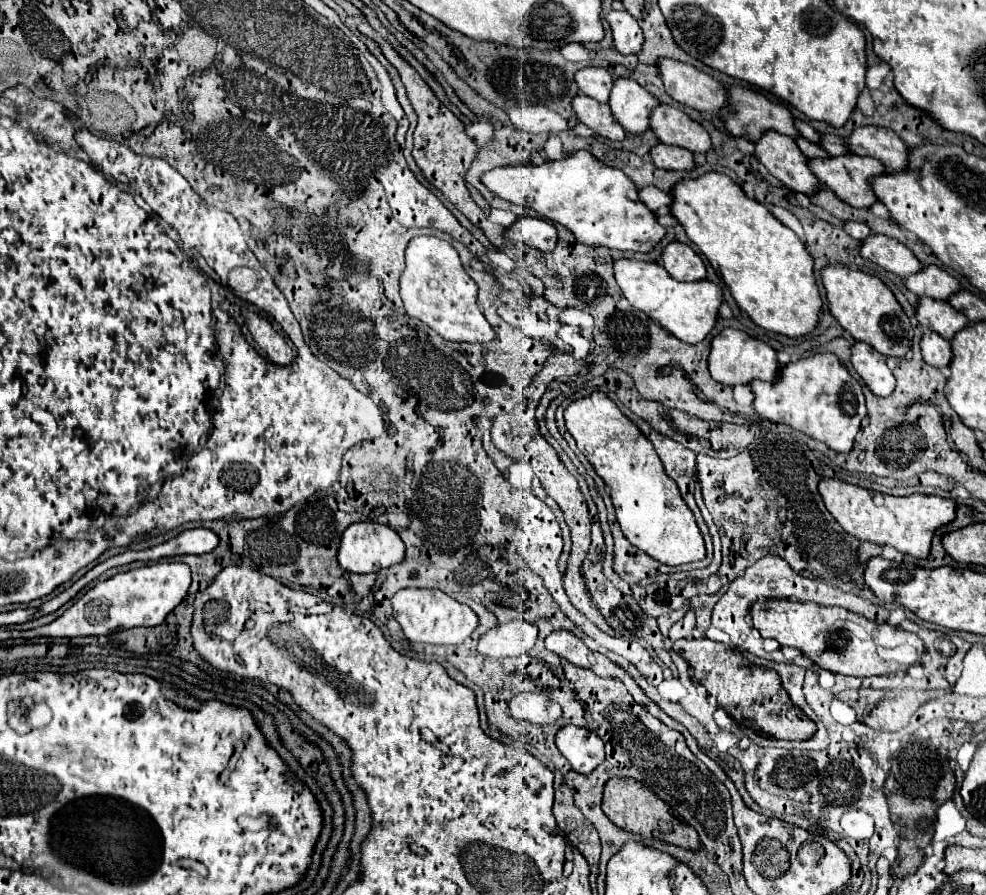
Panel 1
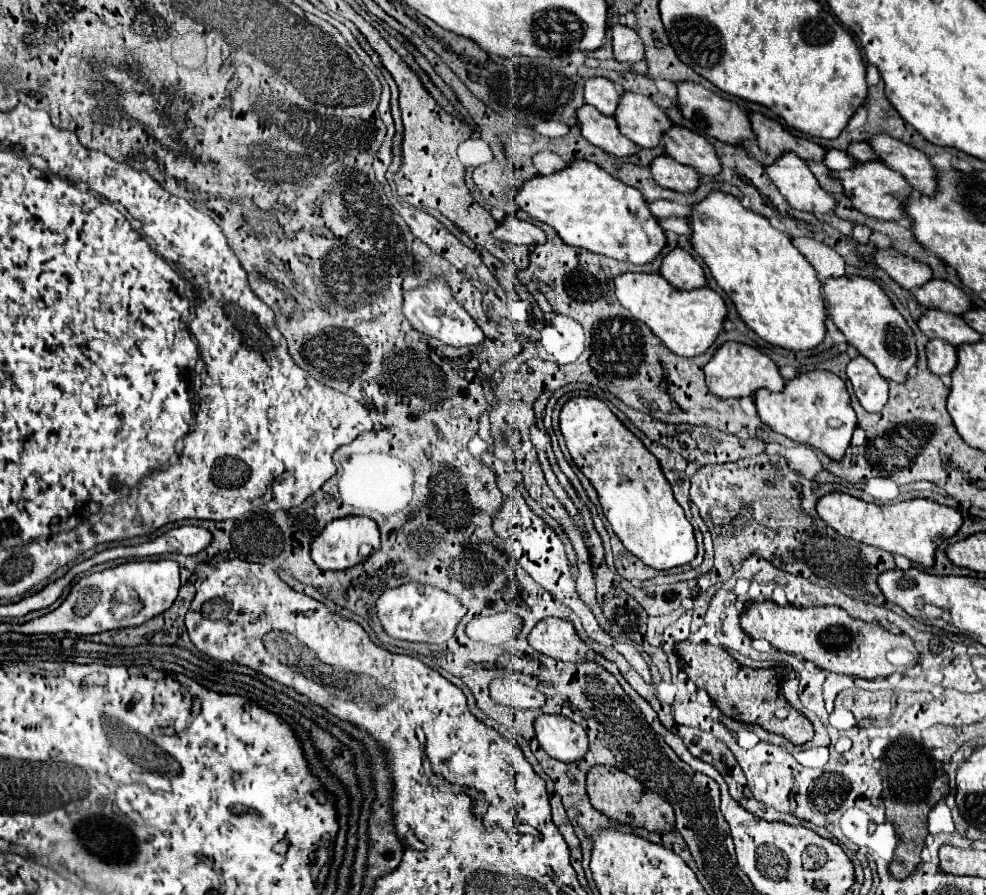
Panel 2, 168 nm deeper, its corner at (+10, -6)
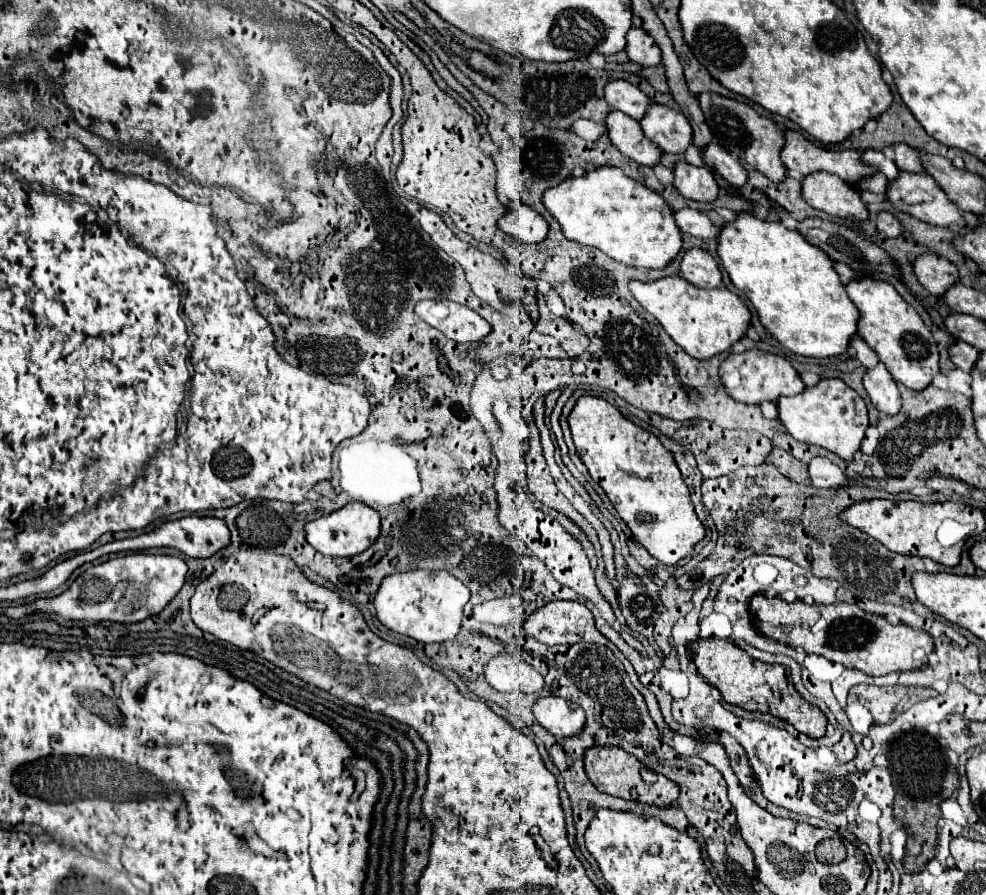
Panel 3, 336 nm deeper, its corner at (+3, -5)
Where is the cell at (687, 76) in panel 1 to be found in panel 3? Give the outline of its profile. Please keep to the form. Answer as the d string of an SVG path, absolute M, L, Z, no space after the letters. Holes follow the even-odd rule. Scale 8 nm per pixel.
M700 93L698 101L700 101L708 127L712 129L714 137L718 137L718 141L722 143L722 147L728 153L736 155L740 161L744 161L752 169L764 173L772 181L784 179L786 167L780 161L780 147L784 145L784 131L774 121L758 115L750 105L746 105L742 101L728 99L728 97L716 95L716 93Z

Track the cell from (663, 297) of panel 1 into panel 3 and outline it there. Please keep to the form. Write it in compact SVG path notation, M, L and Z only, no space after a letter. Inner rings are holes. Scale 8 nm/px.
M662 277L658 281L630 281L630 293L634 299L654 315L664 331L694 359L710 359L716 353L726 351L738 339L744 337L750 325L750 309L744 301L724 287L698 289L682 277Z

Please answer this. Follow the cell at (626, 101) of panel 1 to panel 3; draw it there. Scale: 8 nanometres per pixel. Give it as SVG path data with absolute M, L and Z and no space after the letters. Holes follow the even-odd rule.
M650 103L640 119L644 135L664 153L684 153L692 143L692 127L688 119L660 103Z

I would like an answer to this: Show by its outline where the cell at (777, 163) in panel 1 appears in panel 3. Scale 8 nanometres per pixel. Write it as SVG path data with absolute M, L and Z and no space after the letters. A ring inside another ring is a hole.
M824 171L806 175L802 181L802 197L810 207L828 215L852 221L868 219L866 205L862 199L858 201L858 193L836 175Z

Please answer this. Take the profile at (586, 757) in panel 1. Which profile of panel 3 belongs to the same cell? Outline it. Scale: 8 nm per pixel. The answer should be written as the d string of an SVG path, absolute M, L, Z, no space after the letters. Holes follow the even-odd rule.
M540 697L534 705L536 721L556 739L574 737L584 731L586 715L580 705L562 697Z

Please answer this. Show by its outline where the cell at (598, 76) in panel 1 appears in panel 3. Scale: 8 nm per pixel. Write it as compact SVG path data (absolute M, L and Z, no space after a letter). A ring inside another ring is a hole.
M622 79L606 83L604 97L612 109L618 109L618 111L630 115L632 119L640 119L650 103L646 93L642 93L636 85L622 81Z

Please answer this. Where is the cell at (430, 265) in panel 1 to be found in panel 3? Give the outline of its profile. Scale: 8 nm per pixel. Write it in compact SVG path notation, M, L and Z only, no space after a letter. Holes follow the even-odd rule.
M426 299L420 301L414 311L430 327L458 343L480 341L490 333L490 325L476 311L454 301Z

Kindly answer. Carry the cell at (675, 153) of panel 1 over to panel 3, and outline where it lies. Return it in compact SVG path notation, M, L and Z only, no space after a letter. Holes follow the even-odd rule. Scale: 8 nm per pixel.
M690 163L674 165L674 187L678 193L692 201L714 201L718 197L718 183L706 167Z

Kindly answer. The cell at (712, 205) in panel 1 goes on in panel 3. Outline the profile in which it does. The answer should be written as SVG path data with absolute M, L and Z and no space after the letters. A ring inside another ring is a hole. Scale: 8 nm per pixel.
M740 211L734 221L720 229L718 257L734 287L740 289L754 305L764 329L788 351L804 357L832 357L840 355L848 347L850 337L856 333L858 309L848 299L844 285L834 271L832 259L828 259L828 255L818 247L812 247L798 231L790 231L782 223L768 223L752 213Z

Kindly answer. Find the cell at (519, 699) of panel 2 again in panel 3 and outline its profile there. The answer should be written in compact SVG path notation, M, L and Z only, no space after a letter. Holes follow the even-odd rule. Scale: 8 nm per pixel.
M504 653L492 659L484 669L486 681L502 693L522 691L522 693L538 693L544 689L544 679L534 667L518 659L516 655Z

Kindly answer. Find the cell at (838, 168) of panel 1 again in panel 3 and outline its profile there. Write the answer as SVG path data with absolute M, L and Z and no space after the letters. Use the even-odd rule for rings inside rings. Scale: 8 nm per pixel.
M900 171L900 175L892 181L888 181L888 189L886 189L886 199L888 203L902 211L908 213L924 223L932 223L932 225L940 225L940 227L952 227L958 225L960 229L966 225L966 221L962 219L958 207L954 207L944 191L938 187L938 183L928 175L928 173L908 173L908 171Z

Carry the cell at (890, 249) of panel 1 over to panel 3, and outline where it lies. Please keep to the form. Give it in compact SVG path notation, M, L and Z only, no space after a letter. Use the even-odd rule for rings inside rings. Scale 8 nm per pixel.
M934 253L918 255L916 261L912 263L912 269L914 269L914 275L918 277L920 285L926 287L936 297L942 297L944 291L948 289L948 285L958 281L956 265Z

